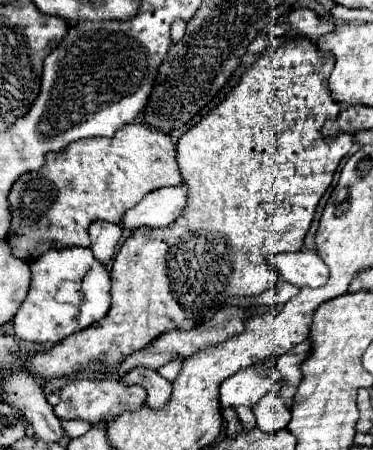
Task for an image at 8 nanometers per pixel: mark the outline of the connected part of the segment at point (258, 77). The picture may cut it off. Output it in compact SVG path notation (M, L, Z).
M296 36L296 38L292 38L292 40L286 40L286 38L280 38L278 40L278 44L268 44L268 48L264 48L260 54L258 54L258 60L252 64L252 66L248 66L246 68L246 72L240 76L240 80L238 80L238 84L228 92L228 96L216 106L216 108L212 108L206 116L202 116L202 120L196 124L196 126L192 126L188 132L184 132L182 136L180 136L180 140L178 140L178 144L176 144L176 152L178 152L178 168L180 168L180 174L182 174L182 178L184 178L184 182L186 182L186 186L188 186L188 202L186 202L186 208L184 208L184 212L180 214L180 218L176 218L176 222L172 222L170 226L164 226L164 228L140 228L136 234L132 234L126 242L124 242L124 246L120 248L120 252L118 252L118 256L116 256L116 260L114 260L114 266L112 266L112 272L110 272L110 276L112 276L112 290L110 290L110 296L112 296L112 306L110 306L110 310L108 310L108 314L100 320L100 322L96 322L96 324L92 324L92 326L88 326L88 328L84 328L84 330L80 330L80 332L76 332L76 334L72 334L70 338L66 338L66 340L62 340L60 344L54 344L52 348L50 348L50 352L48 350L44 350L44 352L36 352L34 354L34 358L30 358L30 366L28 366L28 370L32 372L32 374L40 374L40 376L44 376L44 378L54 378L54 376L76 376L76 374L84 374L84 368L86 368L86 364L90 362L90 360L100 360L100 362L104 362L104 364L108 364L108 366L116 366L118 362L122 362L128 354L132 354L134 350L142 350L144 346L148 346L156 336L160 336L162 332L166 332L166 330L170 330L170 328L184 328L184 330L188 330L188 328L192 328L192 326L196 326L196 322L198 324L202 324L202 322L206 322L206 320L210 320L212 318L212 314L220 308L220 304L222 302L226 302L226 298L230 298L230 296L250 296L250 294L260 294L260 292L264 292L264 290L268 290L270 286L272 286L272 282L278 278L278 270L272 266L272 262L270 262L270 258L274 256L274 254L278 254L278 252L296 252L296 250L300 250L302 248L302 240L304 240L304 236L306 236L306 232L308 232L308 228L310 228L310 222L312 222L312 218L314 218L314 210L316 210L316 206L318 206L318 202L320 202L320 198L322 198L322 194L326 192L326 188L330 186L330 182L332 182L332 178L334 178L334 172L336 172L336 168L338 168L338 164L340 164L340 160L348 154L348 150L352 148L352 136L350 134L338 134L338 136L322 136L322 126L324 126L324 122L328 120L328 118L336 118L338 116L338 112L340 112L340 104L332 98L332 94L330 94L330 90L328 90L328 86L326 86L326 78L330 76L330 72L332 72L332 66L334 66L334 60L330 58L330 54L322 54L320 50L318 50L318 46L316 44L312 44L310 40L306 40L306 38L300 38L300 36Z

